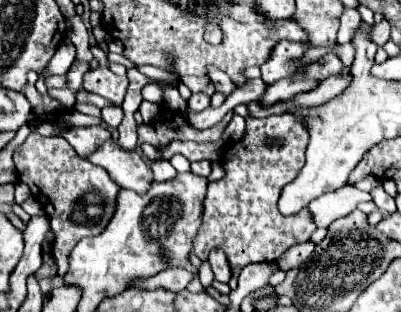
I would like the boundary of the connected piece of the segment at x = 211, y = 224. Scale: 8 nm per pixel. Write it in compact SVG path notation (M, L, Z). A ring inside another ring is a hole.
M295 114L261 120L247 118L245 136L225 146L221 158L225 176L217 182L209 182L207 188L203 228L199 230L193 248L201 260L207 260L213 248L221 248L231 268L245 268L253 262L277 262L291 246L311 238L317 226L309 208L303 208L293 216L283 216L277 210L283 186L293 182L305 164L307 144L307 126Z

